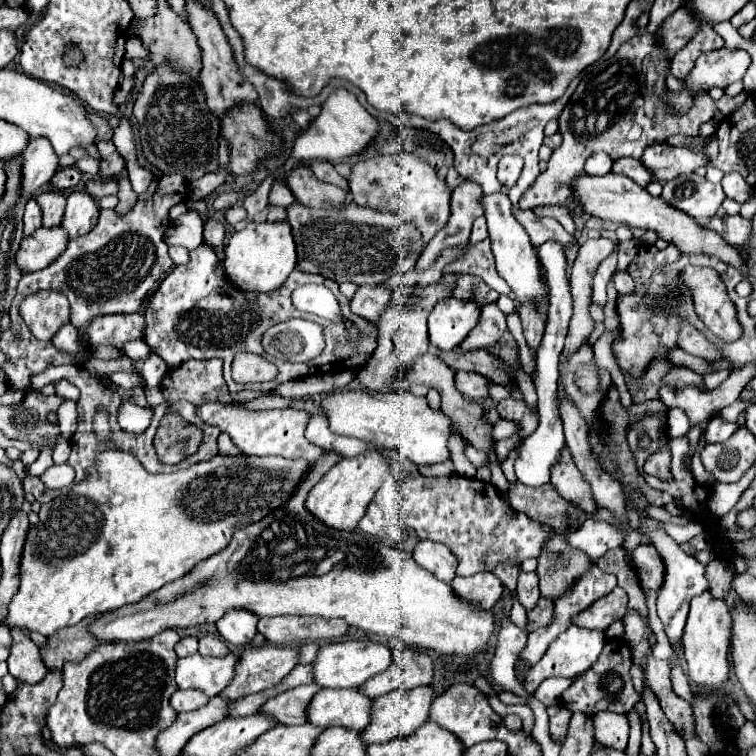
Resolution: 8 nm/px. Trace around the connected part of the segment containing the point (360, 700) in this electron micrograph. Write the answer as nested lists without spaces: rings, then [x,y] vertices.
[[[322,689],[308,705],[308,721],[318,727],[350,727],[362,731],[370,723],[372,699],[360,689]]]

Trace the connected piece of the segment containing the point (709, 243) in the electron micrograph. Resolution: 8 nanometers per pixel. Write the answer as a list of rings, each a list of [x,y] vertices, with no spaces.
[[[606,173],[602,177],[580,175],[574,181],[572,197],[576,197],[584,205],[586,213],[600,217],[602,221],[616,221],[616,223],[624,223],[628,227],[642,227],[642,229],[656,231],[660,239],[664,239],[672,245],[678,245],[680,253],[694,253],[694,255],[706,253],[708,257],[718,257],[722,263],[736,267],[740,271],[748,269],[748,265],[744,263],[738,249],[728,245],[722,239],[722,235],[718,235],[716,231],[712,231],[708,227],[702,227],[688,213],[682,213],[682,211],[674,209],[672,205],[666,205],[666,201],[662,201],[662,197],[652,197],[644,187],[636,185],[632,179],[628,179],[624,175],[616,175],[616,173]]]

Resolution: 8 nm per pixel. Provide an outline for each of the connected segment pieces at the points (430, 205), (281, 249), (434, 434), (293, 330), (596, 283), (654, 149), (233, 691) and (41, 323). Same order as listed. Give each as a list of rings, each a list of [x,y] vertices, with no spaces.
[[[400,151],[360,161],[352,167],[348,183],[356,205],[378,209],[380,213],[394,213],[400,221],[414,225],[424,243],[428,243],[438,229],[444,229],[450,217],[450,187],[424,159],[412,153]]]
[[[264,221],[246,223],[244,229],[236,231],[226,245],[224,269],[226,277],[242,291],[272,291],[280,287],[296,267],[296,245],[292,229],[286,221]]]
[[[342,391],[326,397],[322,401],[322,411],[330,421],[330,429],[338,435],[356,437],[376,447],[394,449],[416,465],[436,465],[450,459],[448,439],[458,435],[458,429],[442,413],[442,409],[432,409],[426,397],[416,397],[410,391],[390,391],[390,393],[362,393],[362,391]]]
[[[292,318],[272,326],[262,337],[268,355],[292,363],[306,363],[325,347],[323,328],[312,321]]]
[[[618,241],[614,243],[614,253],[599,265],[593,277],[593,301],[602,308],[607,302],[607,285],[618,263]]]
[[[668,143],[648,147],[642,161],[654,171],[658,181],[670,181],[706,165],[706,157],[702,153],[692,153],[688,147],[672,147]]]
[[[248,647],[240,651],[234,681],[222,691],[226,699],[240,699],[278,685],[296,665],[300,647]]]
[[[39,291],[22,301],[20,315],[36,339],[50,341],[60,327],[70,323],[70,305],[58,291]]]

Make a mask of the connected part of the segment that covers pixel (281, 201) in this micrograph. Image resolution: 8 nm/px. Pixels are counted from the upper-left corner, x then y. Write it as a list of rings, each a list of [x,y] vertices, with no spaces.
[[[274,179],[272,191],[270,191],[270,203],[272,203],[272,205],[282,205],[282,207],[288,207],[290,203],[294,203],[294,195],[292,195],[292,191],[286,187],[284,181]]]

